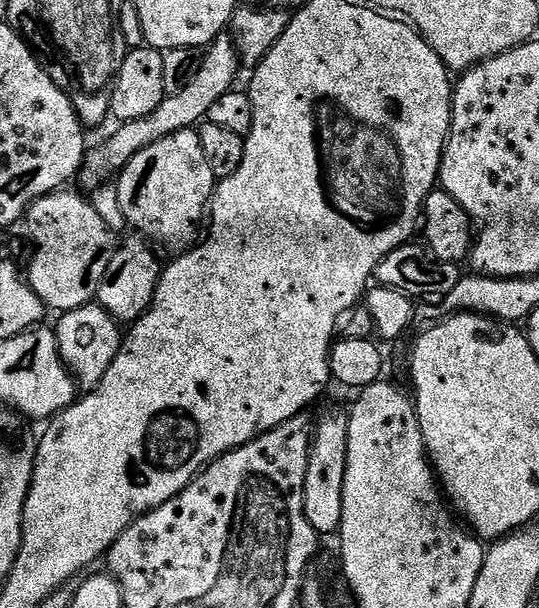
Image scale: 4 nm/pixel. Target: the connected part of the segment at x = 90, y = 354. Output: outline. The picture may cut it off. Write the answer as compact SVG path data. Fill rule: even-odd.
M88 304L81 308L73 308L58 315L59 323L54 323L53 329L57 336L61 360L75 379L75 385L80 391L93 390L109 372L109 364L119 354L125 337L120 323L103 306Z

